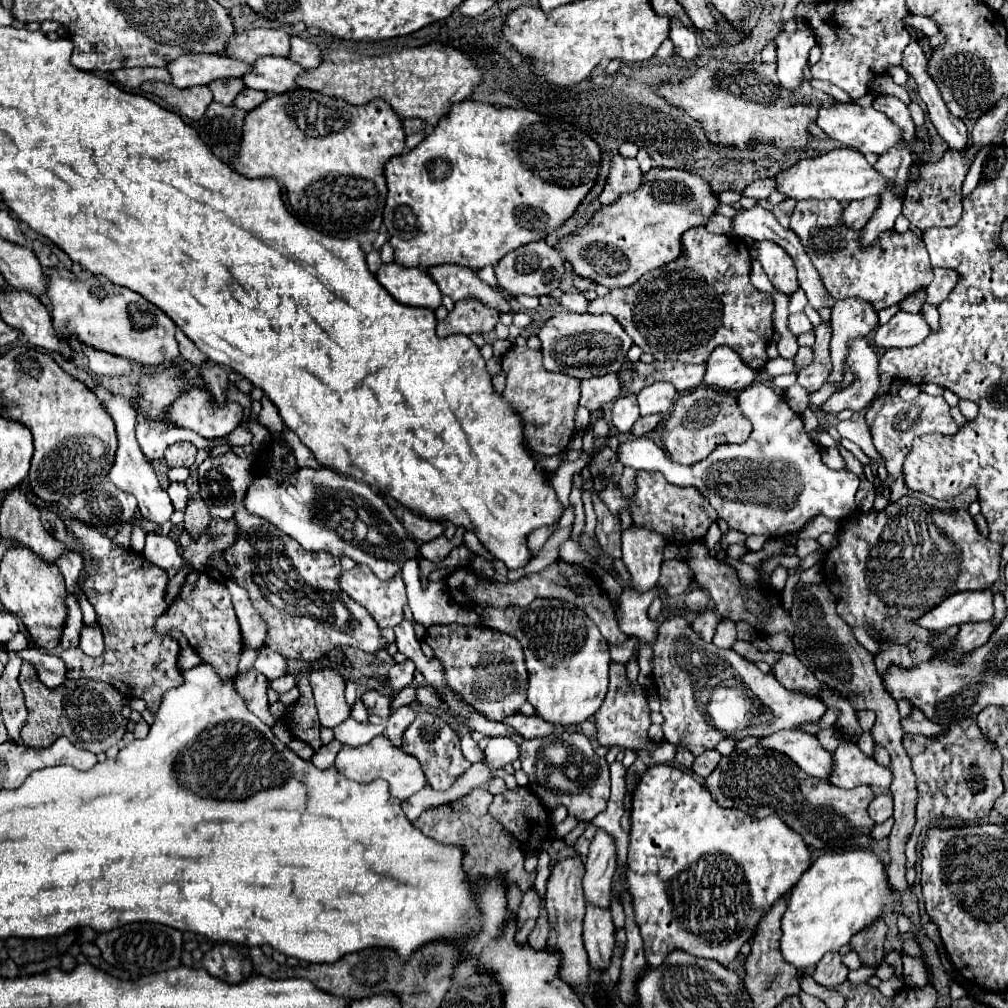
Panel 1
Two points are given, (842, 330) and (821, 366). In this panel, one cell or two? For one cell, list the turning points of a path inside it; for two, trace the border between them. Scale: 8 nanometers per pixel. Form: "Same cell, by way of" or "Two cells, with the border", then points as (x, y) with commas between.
Two cells, with the border (826, 382), (832, 367), (829, 351), (830, 340), (832, 337), (831, 309)

